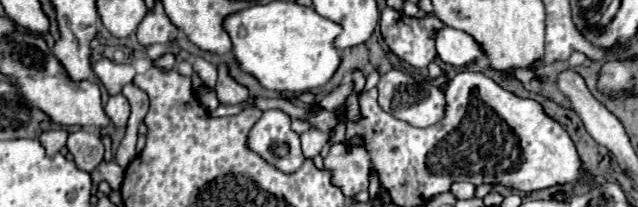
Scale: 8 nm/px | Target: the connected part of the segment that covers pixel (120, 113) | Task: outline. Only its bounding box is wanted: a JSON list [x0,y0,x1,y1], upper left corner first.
[106,95,130,125]

